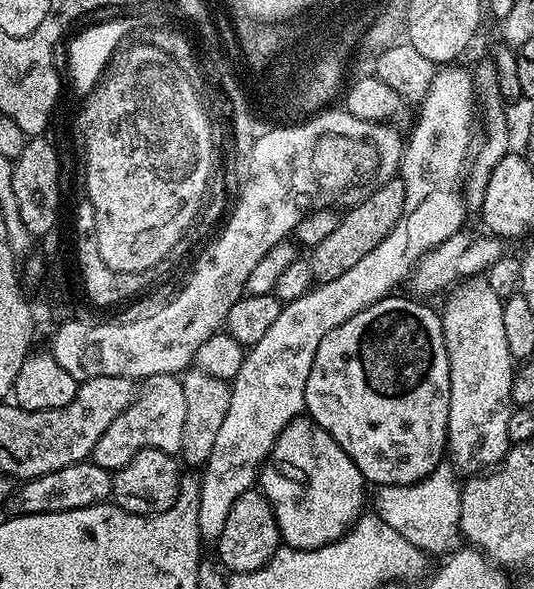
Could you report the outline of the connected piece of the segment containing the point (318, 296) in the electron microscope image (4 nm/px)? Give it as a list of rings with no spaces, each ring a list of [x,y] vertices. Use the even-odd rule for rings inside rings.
[[[443,67],[440,68],[430,85],[430,89],[421,97],[419,106],[421,106],[421,114],[417,117],[417,126],[413,129],[413,134],[407,137],[403,145],[403,152],[401,154],[401,167],[399,170],[399,179],[403,183],[403,187],[407,191],[407,199],[403,203],[403,215],[399,219],[399,223],[395,223],[395,227],[391,231],[391,235],[387,235],[387,239],[383,239],[383,243],[379,243],[379,247],[375,247],[375,251],[371,251],[367,255],[363,255],[363,259],[359,259],[359,263],[355,263],[355,267],[350,267],[343,275],[339,275],[339,279],[331,279],[330,281],[323,281],[314,284],[313,288],[309,290],[307,295],[303,295],[294,301],[284,302],[279,311],[279,319],[275,319],[275,324],[267,330],[267,335],[263,335],[263,339],[259,339],[259,343],[255,343],[245,354],[245,362],[243,367],[239,367],[239,375],[235,375],[231,382],[230,391],[230,407],[227,408],[227,415],[224,416],[224,422],[220,426],[219,435],[216,436],[215,447],[211,450],[211,455],[206,459],[203,466],[203,472],[200,474],[201,479],[201,495],[199,497],[199,531],[202,538],[206,542],[216,543],[219,535],[223,535],[223,526],[227,523],[227,514],[231,512],[231,507],[235,503],[235,499],[239,499],[239,495],[243,495],[243,491],[254,488],[259,481],[259,470],[265,464],[265,460],[269,458],[269,453],[275,447],[277,436],[283,432],[290,423],[306,412],[305,407],[305,392],[307,391],[307,375],[311,375],[311,363],[315,359],[315,351],[319,351],[319,343],[323,343],[323,339],[327,339],[327,335],[331,331],[335,331],[343,323],[347,323],[347,319],[351,319],[351,315],[359,315],[359,311],[363,311],[367,307],[371,307],[377,301],[381,301],[384,297],[390,296],[394,292],[393,289],[397,284],[404,282],[409,274],[413,272],[413,268],[419,263],[419,259],[423,255],[427,255],[427,251],[431,251],[435,247],[439,247],[439,243],[443,243],[443,239],[451,239],[451,235],[462,232],[465,221],[465,212],[467,206],[465,203],[465,195],[463,186],[467,176],[467,170],[471,164],[471,154],[475,149],[475,141],[473,145],[473,105],[475,109],[475,77],[472,72],[469,73],[465,69],[453,69],[457,67]]]

